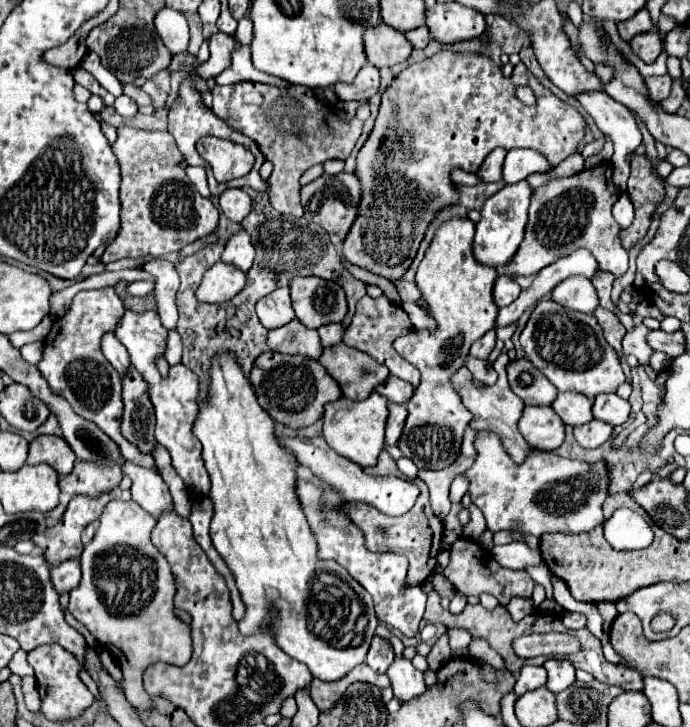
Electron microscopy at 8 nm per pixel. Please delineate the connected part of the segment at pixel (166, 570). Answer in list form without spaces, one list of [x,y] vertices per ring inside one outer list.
[[[112,500],[110,504],[106,504],[106,510],[100,514],[98,522],[100,526],[92,542],[84,546],[84,552],[80,556],[82,580],[76,590],[70,590],[68,610],[74,614],[76,620],[80,620],[90,630],[90,634],[104,648],[112,650],[114,658],[118,660],[124,672],[122,686],[124,686],[126,700],[138,710],[152,710],[152,698],[146,694],[142,686],[142,674],[154,662],[168,662],[176,666],[186,664],[192,656],[190,626],[182,622],[174,612],[174,604],[172,604],[172,598],[176,594],[174,576],[164,554],[160,554],[160,550],[150,540],[152,528],[156,526],[156,518],[146,514],[146,510],[142,510],[134,500],[128,500],[128,502]]]

